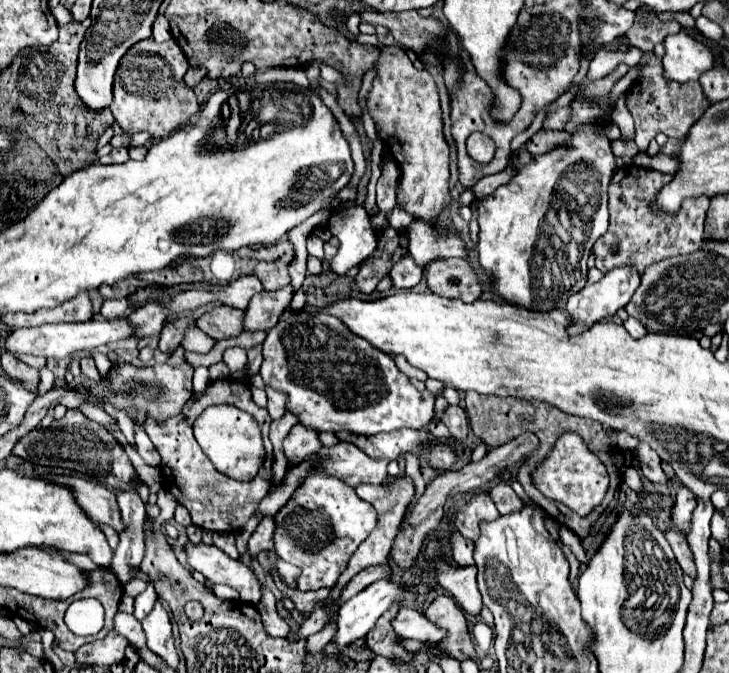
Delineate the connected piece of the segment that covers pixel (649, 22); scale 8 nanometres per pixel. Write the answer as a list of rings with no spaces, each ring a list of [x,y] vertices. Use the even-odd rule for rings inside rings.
[[[638,12],[630,32],[620,36],[620,38],[616,38],[614,42],[610,42],[608,46],[602,46],[602,48],[604,50],[616,50],[616,46],[622,40],[628,40],[632,46],[642,46],[644,51],[652,50],[656,44],[664,42],[666,36],[677,34],[681,29],[681,25],[675,20],[660,22],[656,18],[656,14],[652,14],[652,12]]]

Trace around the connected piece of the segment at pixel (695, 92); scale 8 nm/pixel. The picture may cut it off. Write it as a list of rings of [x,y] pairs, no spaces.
[[[644,52],[642,64],[644,64],[644,70],[640,72],[638,82],[628,92],[628,110],[636,122],[636,146],[640,152],[648,150],[650,140],[658,132],[664,132],[682,140],[688,134],[688,128],[710,106],[710,102],[704,100],[702,88],[698,82],[678,84],[678,82],[666,80],[662,76],[662,62],[652,52]]]

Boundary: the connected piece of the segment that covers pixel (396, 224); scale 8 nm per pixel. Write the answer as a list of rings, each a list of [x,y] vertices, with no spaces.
[[[394,208],[390,214],[388,214],[388,222],[390,222],[390,226],[394,228],[394,230],[406,230],[412,222],[414,222],[414,218],[406,212],[406,210],[402,210],[402,208]]]

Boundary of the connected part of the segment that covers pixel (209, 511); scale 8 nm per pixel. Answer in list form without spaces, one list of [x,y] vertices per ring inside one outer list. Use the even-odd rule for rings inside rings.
[[[220,380],[220,382],[212,382],[204,396],[194,402],[194,400],[188,400],[184,410],[166,420],[164,424],[158,424],[154,422],[152,418],[146,418],[144,422],[144,428],[146,428],[146,434],[150,436],[152,444],[156,446],[156,450],[160,452],[162,456],[162,482],[166,486],[166,490],[170,490],[174,494],[174,498],[186,506],[190,510],[190,516],[192,516],[192,522],[204,530],[212,530],[212,532],[236,532],[240,530],[248,518],[254,514],[258,502],[266,496],[268,488],[270,488],[270,476],[272,476],[272,470],[270,470],[270,464],[272,464],[272,444],[268,440],[268,414],[264,408],[258,408],[254,402],[252,402],[252,396],[250,396],[250,386],[248,384],[242,384],[238,380]],[[212,404],[232,404],[232,406],[238,406],[240,410],[248,410],[262,426],[262,438],[264,438],[264,446],[266,446],[266,462],[264,466],[260,468],[260,474],[256,474],[256,478],[252,482],[236,482],[234,478],[228,478],[226,474],[220,474],[212,462],[208,460],[208,456],[200,450],[194,434],[192,432],[192,424],[196,422],[196,418],[202,414],[202,410],[206,410],[208,406]]]

